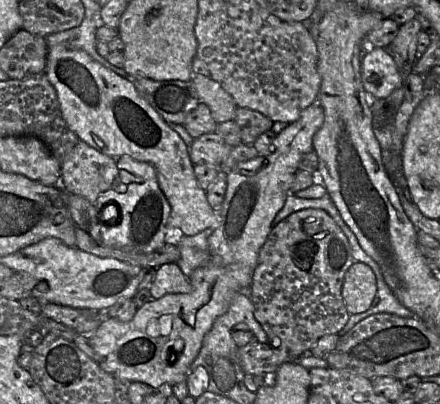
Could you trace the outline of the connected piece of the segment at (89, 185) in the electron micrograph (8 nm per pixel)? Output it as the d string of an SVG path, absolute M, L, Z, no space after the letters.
M79 140L62 161L60 186L66 193L81 196L94 204L100 193L112 188L112 184L118 176L116 159Z

